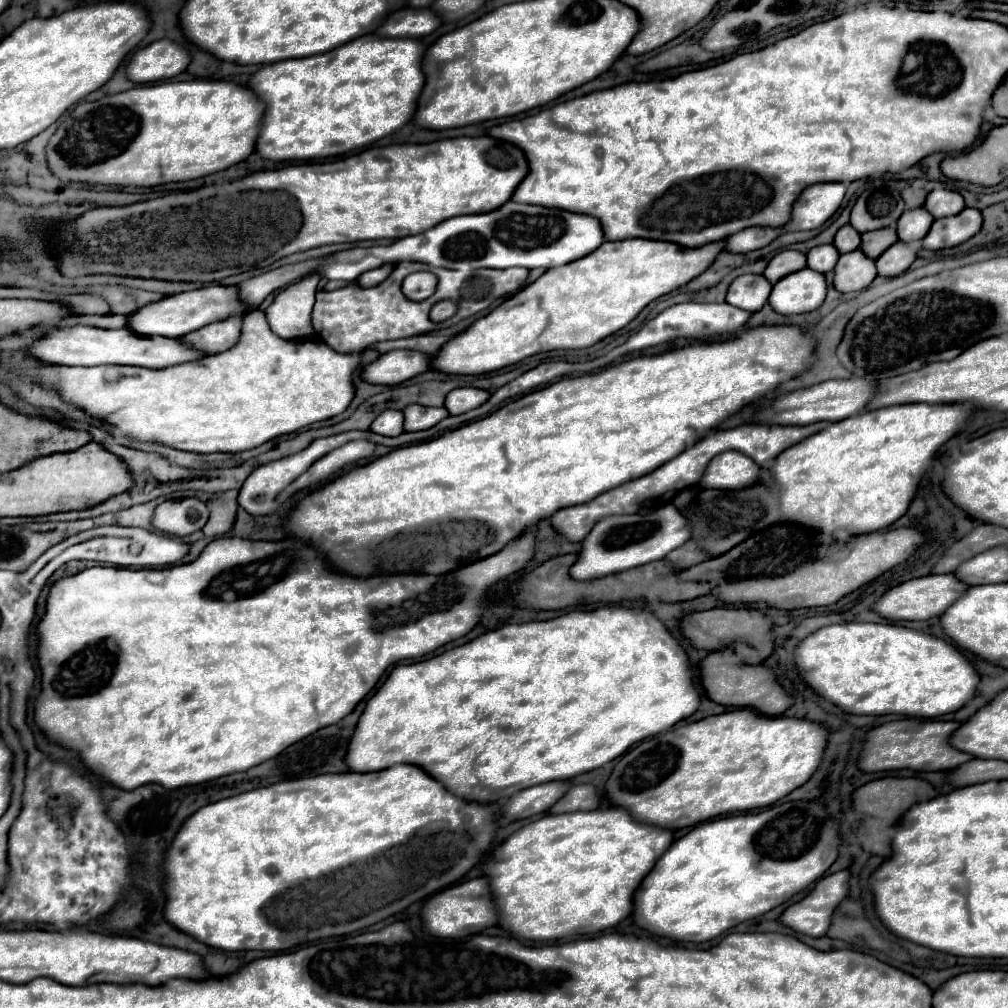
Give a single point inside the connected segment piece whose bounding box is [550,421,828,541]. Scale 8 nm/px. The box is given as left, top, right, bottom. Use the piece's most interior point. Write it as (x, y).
(761, 443)

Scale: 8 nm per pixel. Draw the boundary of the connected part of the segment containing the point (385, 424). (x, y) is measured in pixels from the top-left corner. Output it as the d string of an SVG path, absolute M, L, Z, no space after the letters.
M394 409L386 411L376 417L376 421L372 423L370 429L378 435L398 437L400 433L404 433L404 415L402 415L402 411L394 411Z

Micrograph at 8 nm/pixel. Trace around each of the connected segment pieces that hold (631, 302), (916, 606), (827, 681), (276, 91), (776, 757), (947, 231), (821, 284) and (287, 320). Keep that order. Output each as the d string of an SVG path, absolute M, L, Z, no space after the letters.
M628 239L628 241L606 241L590 255L572 261L568 265L548 269L542 277L538 277L528 287L504 299L494 311L476 319L462 333L454 335L444 347L432 357L432 371L448 373L448 375L482 375L506 365L514 365L524 357L552 351L552 349L582 349L598 343L610 333L622 329L630 323L650 301L656 297L678 289L688 283L704 269L710 267L714 257L722 251L722 241L712 245L704 245L700 249L684 249L680 245L672 245L666 241L644 241L644 239Z
M954 573L926 575L920 579L910 579L898 587L886 591L882 595L882 599L876 601L874 611L892 621L926 621L930 617L940 617L940 613L944 613L944 609L948 609L948 605L952 605L952 601L960 599L968 591L968 587L970 585L962 583Z
M842 623L828 625L808 635L796 647L796 665L802 679L824 699L856 715L904 715L932 719L964 707L978 691L980 675L960 649L926 631L892 623Z
M372 33L322 55L278 61L260 69L248 83L266 103L264 123L256 143L258 155L274 161L310 161L336 157L368 147L378 139L398 131L412 119L412 113L416 113L416 99L424 87L424 49L428 47L418 39L392 39Z
M734 709L706 717L632 747L606 781L614 805L630 809L642 823L670 831L718 815L770 807L818 771L828 745L828 727L808 719L764 717L754 709Z
M966 207L962 213L952 217L942 217L932 223L932 229L922 239L924 249L944 249L968 241L982 227L982 215L978 209Z
M806 267L788 277L782 277L774 285L770 293L770 305L776 313L782 315L814 311L822 305L826 289L828 285L824 275Z
M320 273L304 275L298 283L281 290L264 311L270 329L282 339L298 339L313 333L311 313Z

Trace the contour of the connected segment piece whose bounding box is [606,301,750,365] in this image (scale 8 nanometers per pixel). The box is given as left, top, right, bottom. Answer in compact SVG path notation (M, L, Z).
M680 303L680 305L672 305L666 311L662 311L658 317L654 317L652 321L648 321L638 333L634 333L626 343L622 343L620 347L616 347L608 357L606 357L606 365L612 363L614 359L632 353L632 351L642 351L646 347L664 343L664 341L672 341L678 337L694 337L694 339L706 339L706 337L714 337L714 335L722 335L722 333L732 333L738 327L742 327L748 321L750 313L742 311L738 307L732 307L730 303Z

